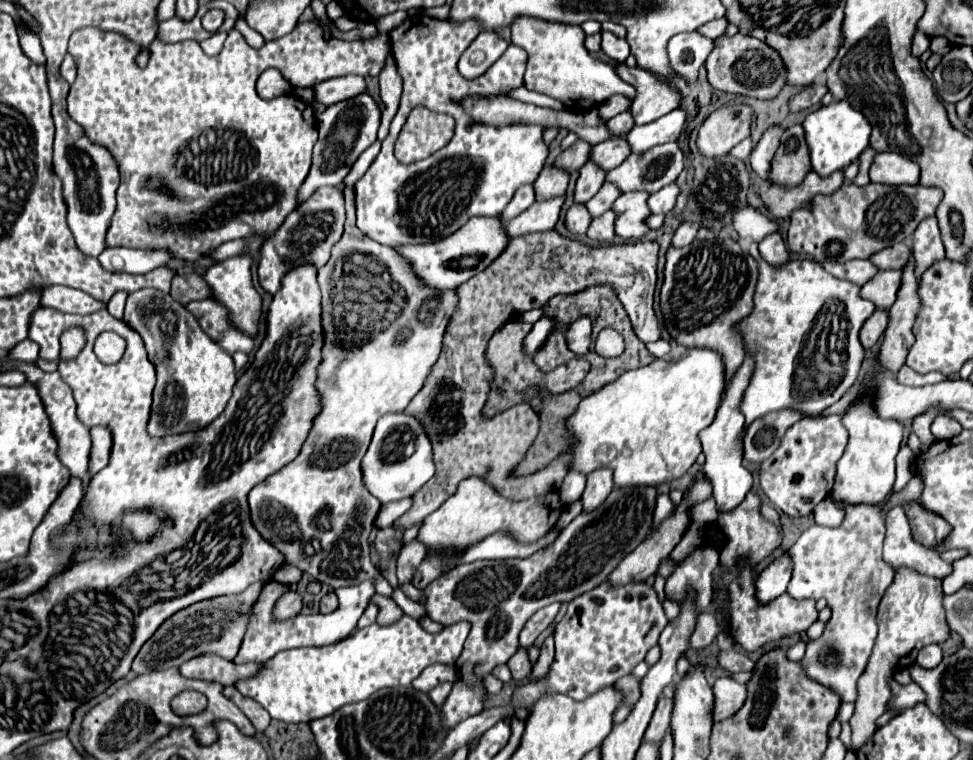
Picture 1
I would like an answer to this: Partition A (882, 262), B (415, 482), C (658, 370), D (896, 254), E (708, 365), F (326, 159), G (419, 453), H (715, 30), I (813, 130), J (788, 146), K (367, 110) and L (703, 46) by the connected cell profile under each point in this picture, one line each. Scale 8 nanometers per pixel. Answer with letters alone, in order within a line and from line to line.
A D
B G
C E
F K
H
I
J
L

